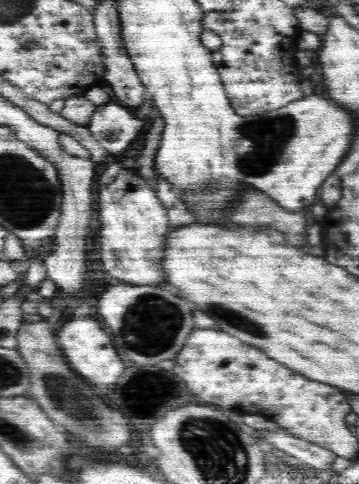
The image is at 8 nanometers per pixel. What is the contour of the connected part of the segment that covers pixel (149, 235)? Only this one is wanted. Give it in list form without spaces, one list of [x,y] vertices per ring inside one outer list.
[[[125,162],[125,169],[121,170],[113,182],[98,186],[96,193],[98,202],[97,220],[100,224],[99,234],[100,253],[103,266],[108,274],[133,284],[161,284],[163,272],[163,236],[169,230],[167,208],[161,203],[155,190],[147,184],[147,180],[139,175],[135,167]]]

